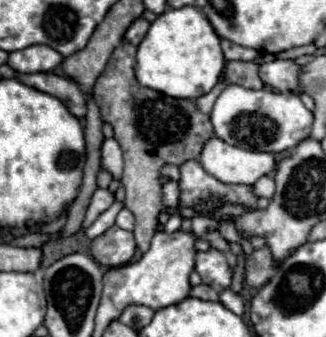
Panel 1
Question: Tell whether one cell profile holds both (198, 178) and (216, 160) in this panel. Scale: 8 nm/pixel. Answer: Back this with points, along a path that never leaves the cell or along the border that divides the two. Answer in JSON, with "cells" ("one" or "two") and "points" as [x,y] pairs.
{"cells":"two","points":[[199,160],[202,167],[212,177],[222,181],[222,183],[253,185]]}

